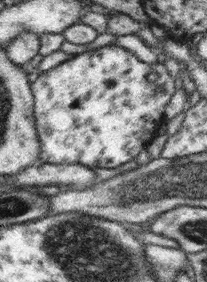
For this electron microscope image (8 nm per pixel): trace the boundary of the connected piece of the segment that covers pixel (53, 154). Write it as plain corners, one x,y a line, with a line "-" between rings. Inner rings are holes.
110,44
76,55
57,67
40,72
33,81
33,88
35,116
40,126
38,134
44,141
41,163
81,163
90,168
111,169
135,159
158,135
158,130
165,123
165,106
174,93
174,77
163,64
143,63
131,51
-
149,73
157,73
159,79
151,83
147,79

